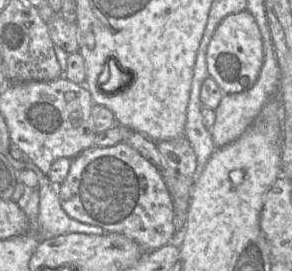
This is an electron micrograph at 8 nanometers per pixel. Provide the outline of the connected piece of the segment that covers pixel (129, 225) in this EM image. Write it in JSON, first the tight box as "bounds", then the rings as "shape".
{"bounds":[59,143,176,252],"shape":[[[127,143],[86,149],[71,160],[71,167],[59,187],[59,200],[65,213],[79,222],[98,226],[107,233],[120,233],[136,242],[144,252],[154,251],[172,242],[176,235],[170,193],[157,168]]]}

